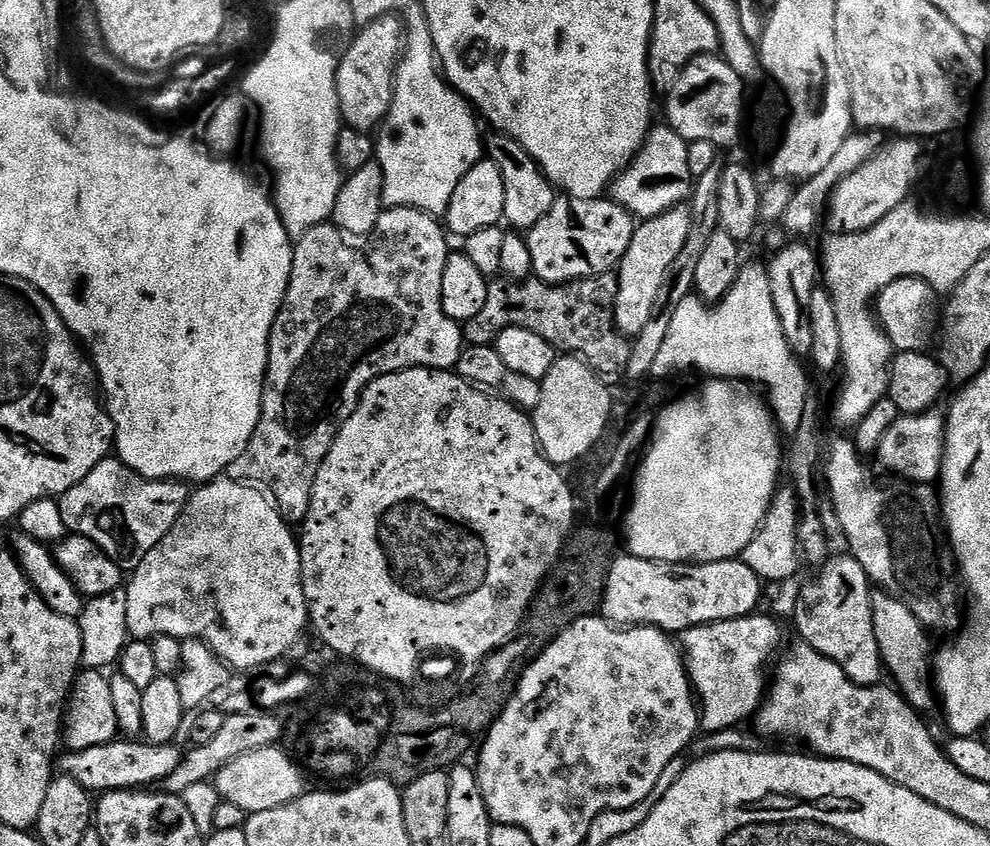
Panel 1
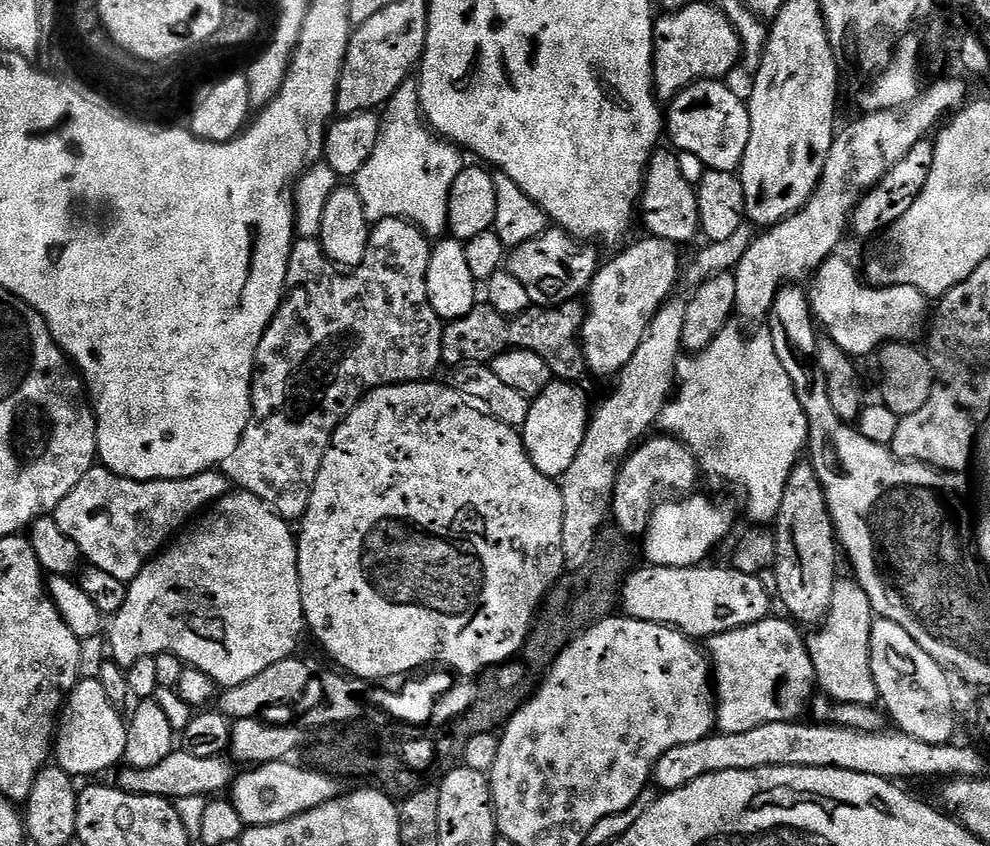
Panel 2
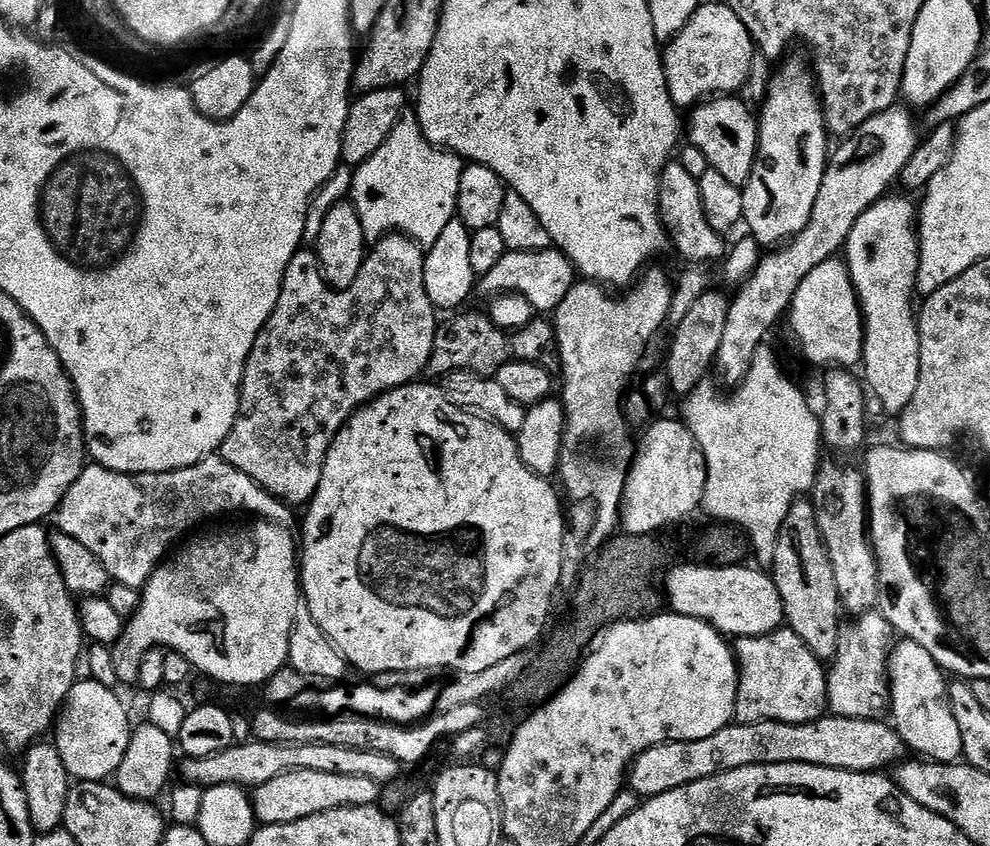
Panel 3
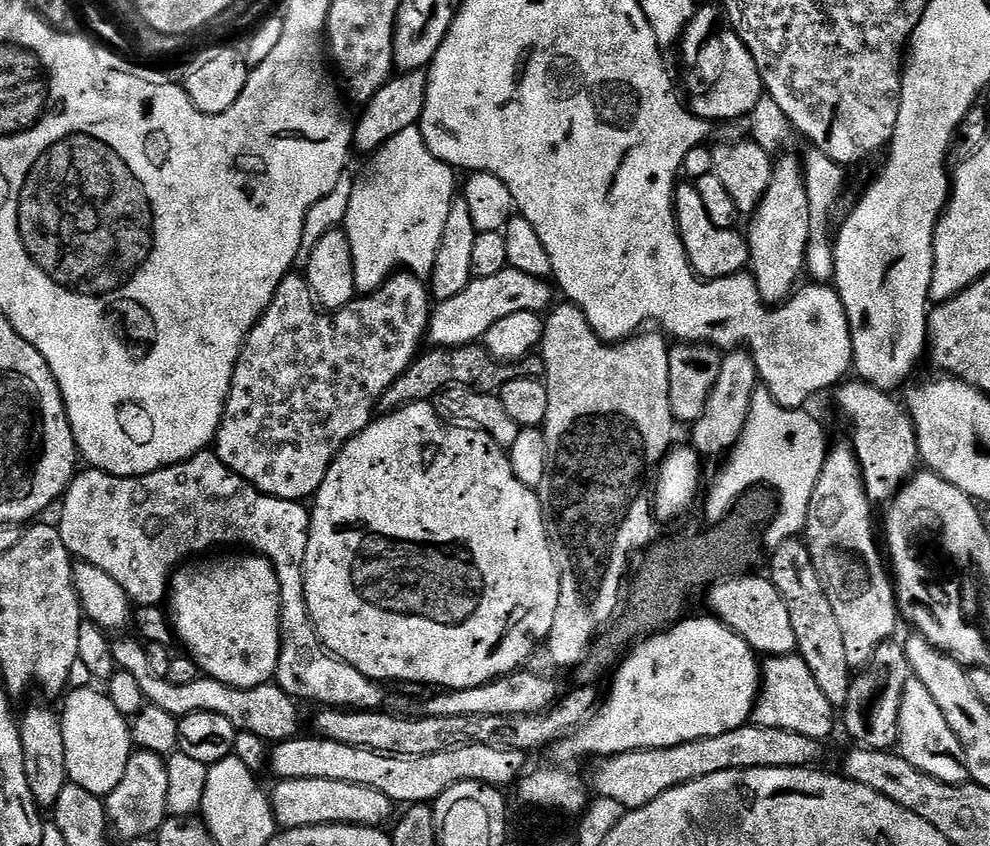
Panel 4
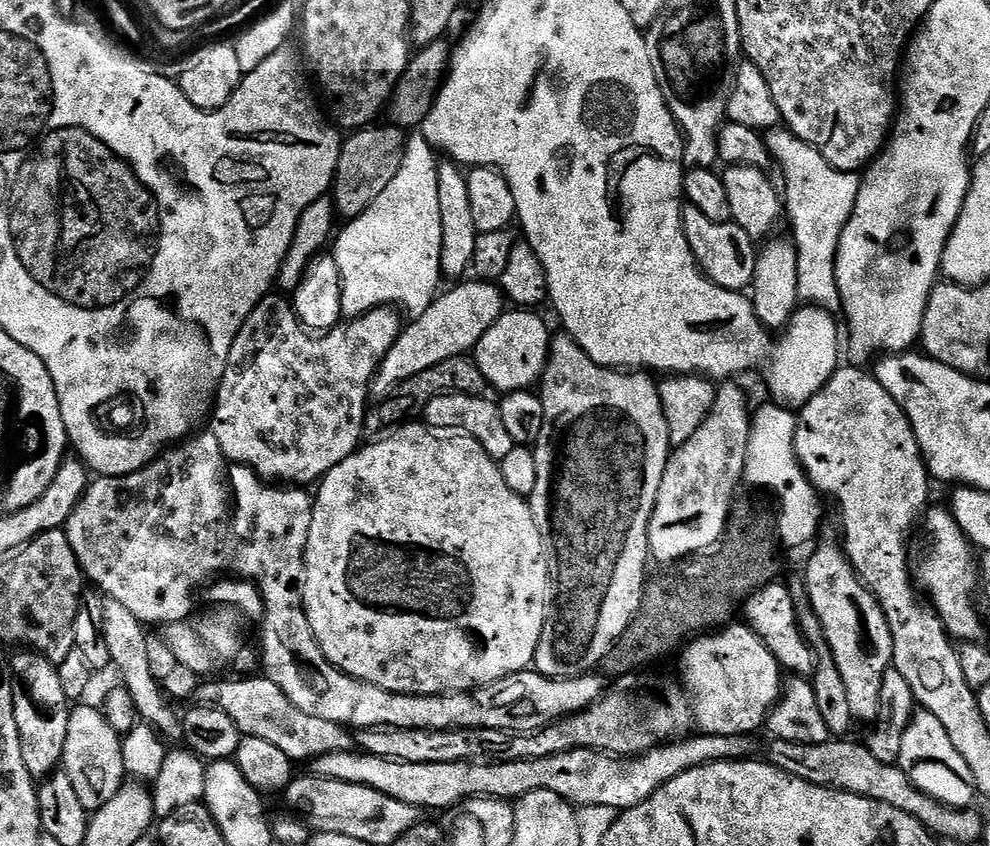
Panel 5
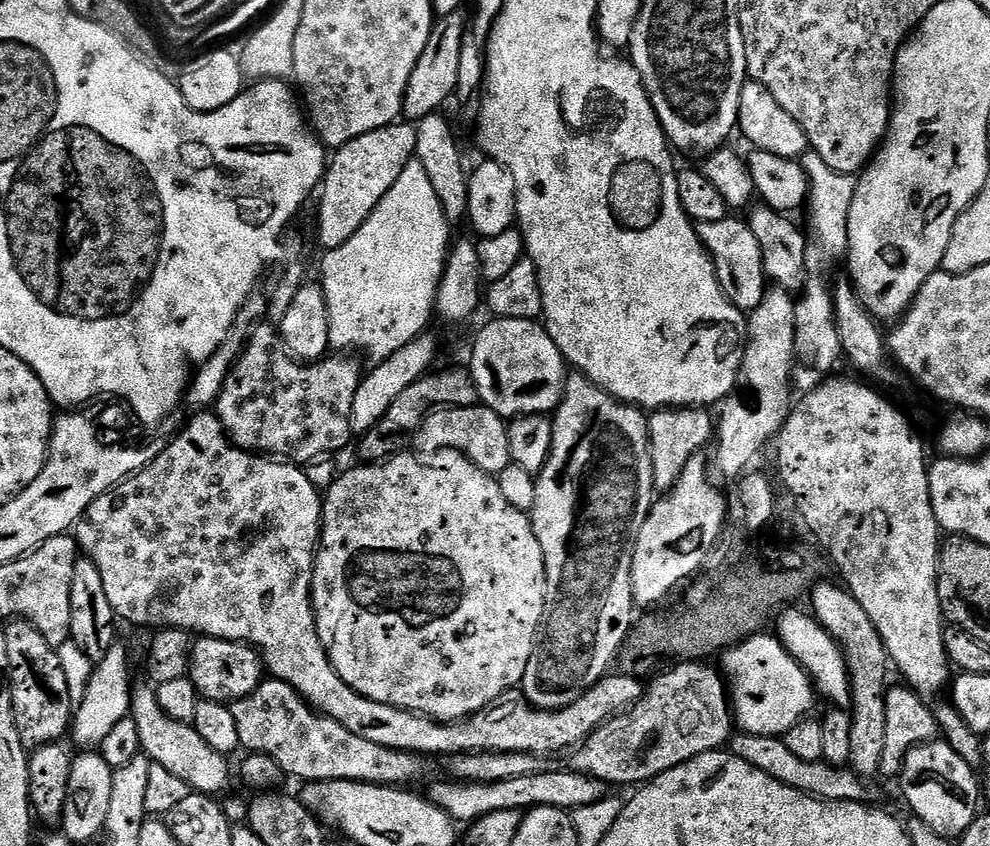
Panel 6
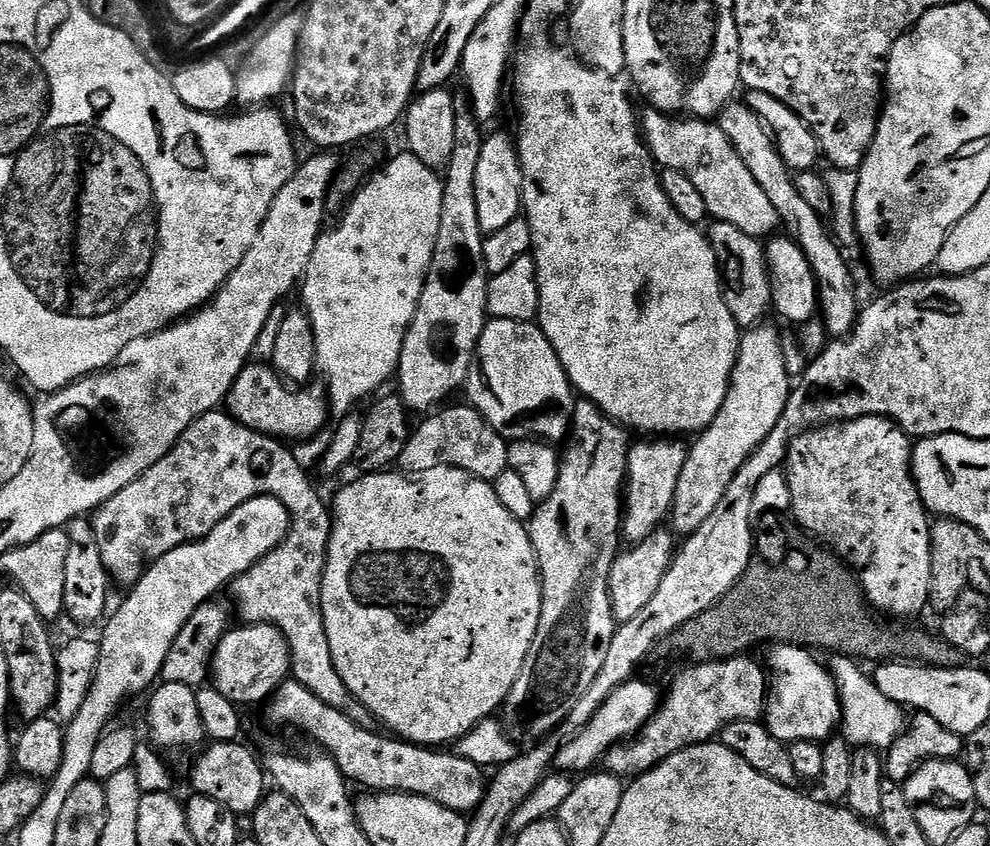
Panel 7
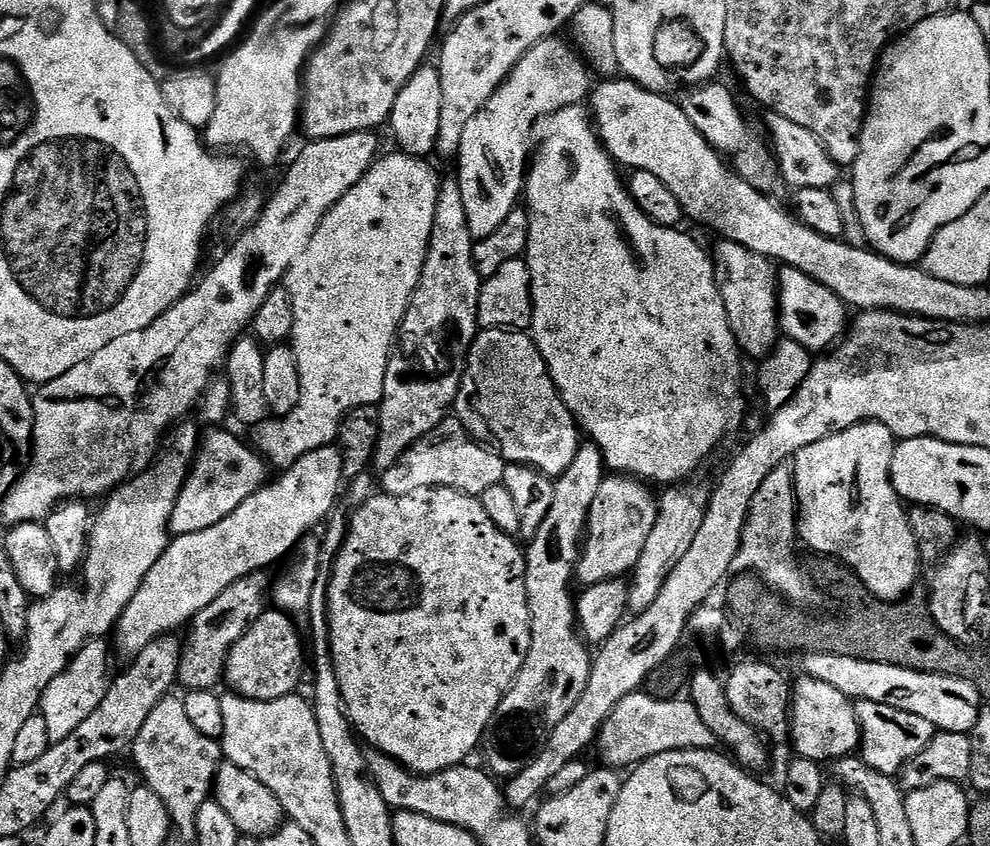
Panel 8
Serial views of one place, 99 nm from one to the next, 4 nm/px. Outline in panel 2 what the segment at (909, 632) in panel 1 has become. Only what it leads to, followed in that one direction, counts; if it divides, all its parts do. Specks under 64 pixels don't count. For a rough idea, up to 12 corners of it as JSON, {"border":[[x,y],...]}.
{"border":[[872,621],[878,697],[927,744],[956,732],[949,673],[898,622]]}

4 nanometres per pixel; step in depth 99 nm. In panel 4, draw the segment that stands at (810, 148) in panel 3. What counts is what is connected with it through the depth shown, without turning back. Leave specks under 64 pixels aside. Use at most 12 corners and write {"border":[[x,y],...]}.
{"border":[[781,155],[746,231],[765,305],[805,275],[810,207],[801,161]]}

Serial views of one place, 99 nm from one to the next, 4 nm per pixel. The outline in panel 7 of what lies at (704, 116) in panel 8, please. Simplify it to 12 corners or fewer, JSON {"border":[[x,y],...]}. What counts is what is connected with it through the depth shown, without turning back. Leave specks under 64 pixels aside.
{"border":[[747,103],[718,126],[806,254],[823,331],[856,326],[856,284],[841,245],[800,194],[772,133]]}

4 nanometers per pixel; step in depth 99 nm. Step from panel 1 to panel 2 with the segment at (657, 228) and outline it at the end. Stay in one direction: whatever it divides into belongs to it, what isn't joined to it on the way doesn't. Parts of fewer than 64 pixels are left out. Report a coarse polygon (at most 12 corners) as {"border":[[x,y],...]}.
{"border":[[651,234],[601,266],[582,351],[612,378],[681,279],[681,249]]}

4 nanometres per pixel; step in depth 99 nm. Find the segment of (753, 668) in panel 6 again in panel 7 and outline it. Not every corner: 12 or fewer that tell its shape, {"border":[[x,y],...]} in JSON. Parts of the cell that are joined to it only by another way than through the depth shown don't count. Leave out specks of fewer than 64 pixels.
{"border":[[807,647],[769,652],[766,727],[785,746],[827,741],[841,713]]}

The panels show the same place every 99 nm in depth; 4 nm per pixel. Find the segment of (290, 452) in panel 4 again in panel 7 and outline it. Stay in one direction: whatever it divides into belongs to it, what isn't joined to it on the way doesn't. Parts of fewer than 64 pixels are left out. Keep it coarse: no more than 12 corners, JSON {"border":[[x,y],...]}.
{"border":[[265,363],[238,374],[226,411],[281,442],[321,435],[323,391],[293,390]]}

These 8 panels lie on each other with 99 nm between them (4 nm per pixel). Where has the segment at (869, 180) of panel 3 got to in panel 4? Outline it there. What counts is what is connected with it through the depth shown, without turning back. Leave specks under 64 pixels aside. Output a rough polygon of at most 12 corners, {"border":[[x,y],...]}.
{"border":[[746,350],[720,361],[706,410],[691,425],[701,457],[739,442],[756,364]]}

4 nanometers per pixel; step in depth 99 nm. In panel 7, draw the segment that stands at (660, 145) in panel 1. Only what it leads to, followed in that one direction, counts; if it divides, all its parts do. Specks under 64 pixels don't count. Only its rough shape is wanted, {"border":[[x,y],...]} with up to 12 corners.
{"border":[[719,222],[706,232],[728,309],[751,330],[772,308],[765,249]]}

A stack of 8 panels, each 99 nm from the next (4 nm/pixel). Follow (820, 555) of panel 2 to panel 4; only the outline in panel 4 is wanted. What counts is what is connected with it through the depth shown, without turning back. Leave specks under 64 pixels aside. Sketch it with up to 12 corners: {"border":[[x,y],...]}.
{"border":[[803,539],[771,549],[796,652],[833,706],[854,669]]}

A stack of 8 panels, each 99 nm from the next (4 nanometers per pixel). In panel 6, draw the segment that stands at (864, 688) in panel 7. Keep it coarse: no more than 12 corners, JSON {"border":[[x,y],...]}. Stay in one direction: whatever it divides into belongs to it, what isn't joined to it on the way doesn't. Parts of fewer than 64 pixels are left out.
{"border":[[797,606],[775,617],[784,649],[829,705],[847,709],[844,651]]}

